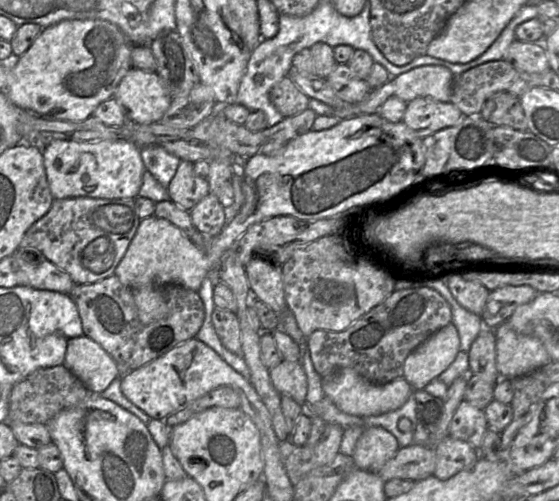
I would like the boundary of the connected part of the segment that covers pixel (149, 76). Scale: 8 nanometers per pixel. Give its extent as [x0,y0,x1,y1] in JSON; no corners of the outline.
[113,68,172,124]

